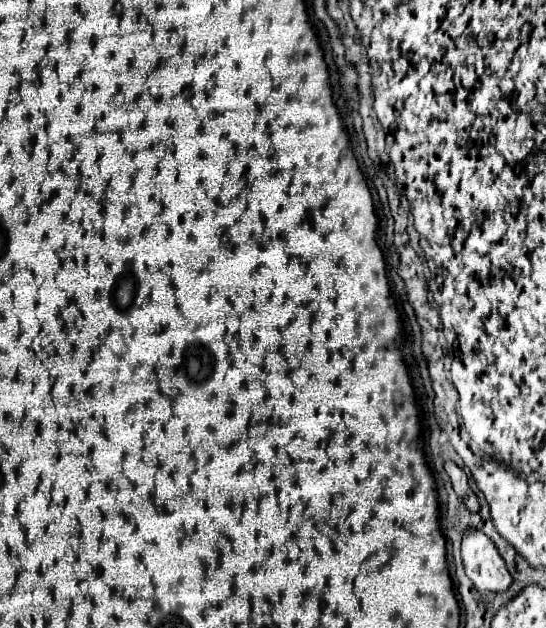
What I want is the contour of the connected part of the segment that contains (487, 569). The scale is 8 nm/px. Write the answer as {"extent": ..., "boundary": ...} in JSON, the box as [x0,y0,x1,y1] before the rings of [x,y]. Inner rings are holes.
{"extent":[461,527,511,593],"boundary":[[[475,527],[465,529],[461,557],[467,577],[481,593],[505,591],[511,585],[511,575],[505,567],[503,557],[483,531]]]}

